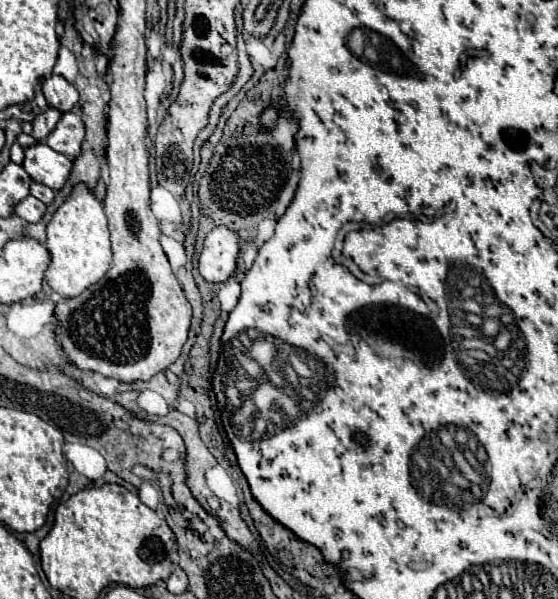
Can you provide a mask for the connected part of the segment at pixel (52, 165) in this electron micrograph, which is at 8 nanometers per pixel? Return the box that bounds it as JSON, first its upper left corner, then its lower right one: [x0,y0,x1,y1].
[22,142,72,192]

